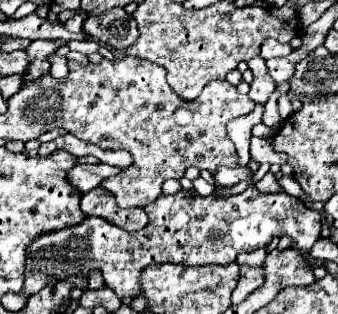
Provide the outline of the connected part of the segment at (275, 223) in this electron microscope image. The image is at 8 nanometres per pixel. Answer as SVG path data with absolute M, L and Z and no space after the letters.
M248 187L240 195L226 199L212 195L200 197L188 191L160 195L158 201L148 205L148 217L150 223L138 233L126 233L102 217L86 217L78 225L42 233L26 251L26 293L36 293L54 283L58 269L58 281L100 271L104 273L106 287L114 289L118 297L138 297L142 293L142 271L152 263L230 265L236 261L238 253L262 249L274 237L292 237L302 253L308 253L322 237L320 213L312 211L286 191L260 193L256 187Z

